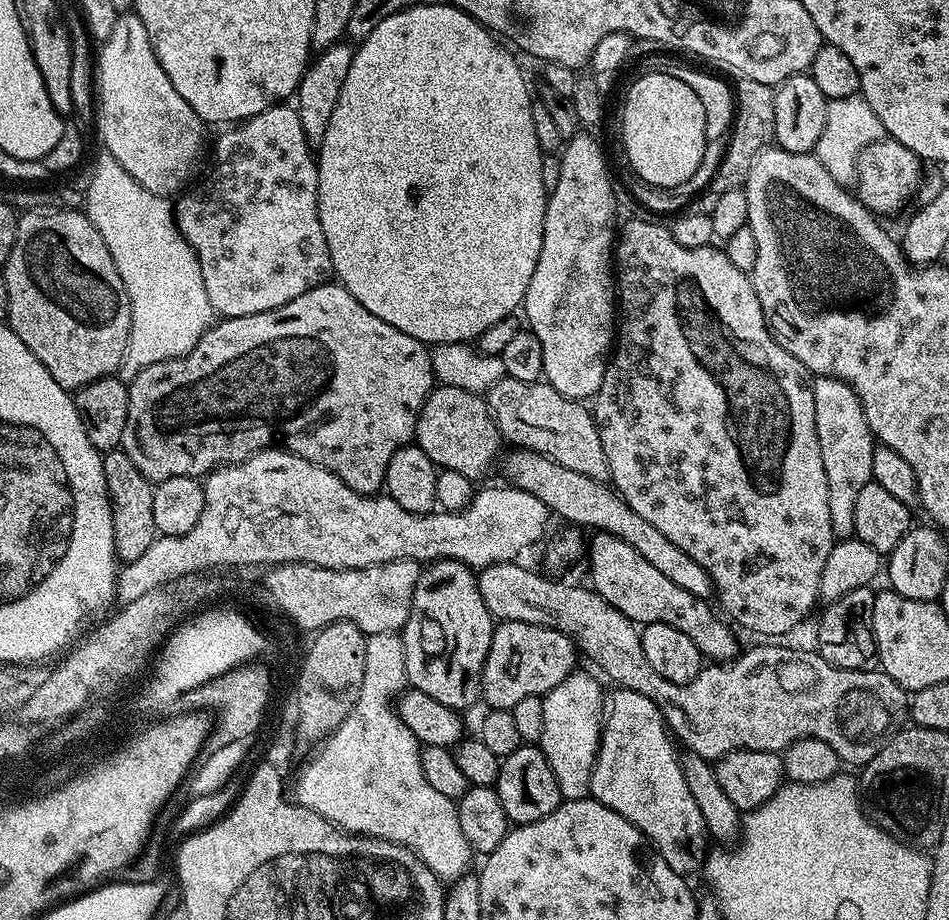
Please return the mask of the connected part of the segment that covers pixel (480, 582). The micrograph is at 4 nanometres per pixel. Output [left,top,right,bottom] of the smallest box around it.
[476,562,909,766]

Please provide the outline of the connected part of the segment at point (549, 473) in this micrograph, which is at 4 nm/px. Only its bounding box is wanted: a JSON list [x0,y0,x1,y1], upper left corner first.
[503,450,713,598]

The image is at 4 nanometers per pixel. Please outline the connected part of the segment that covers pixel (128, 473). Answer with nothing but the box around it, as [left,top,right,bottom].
[103,450,158,562]

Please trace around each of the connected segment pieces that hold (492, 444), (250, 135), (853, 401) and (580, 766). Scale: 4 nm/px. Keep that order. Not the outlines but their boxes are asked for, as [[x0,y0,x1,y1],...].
[[414,384,502,482],[175,102,333,318],[810,376,874,538],[538,670,606,800]]

